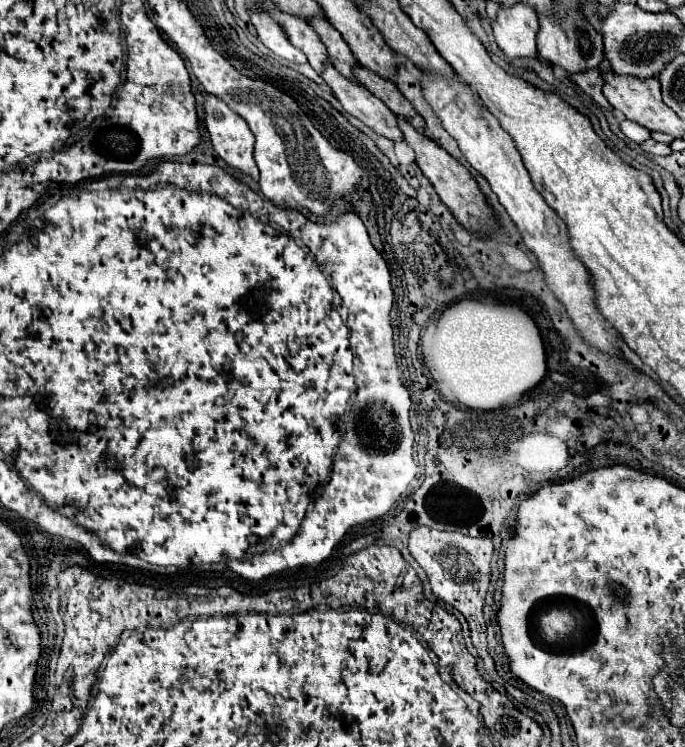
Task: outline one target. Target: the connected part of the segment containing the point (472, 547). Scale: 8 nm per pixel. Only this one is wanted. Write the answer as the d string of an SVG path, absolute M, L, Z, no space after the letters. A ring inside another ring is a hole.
M417 527L411 531L409 537L409 551L413 559L423 567L429 577L431 591L451 607L455 607L469 623L471 641L481 657L487 651L487 625L483 617L483 605L487 587L491 581L491 555L493 555L493 541L487 535L481 537L467 537L461 533L437 531L431 527Z

